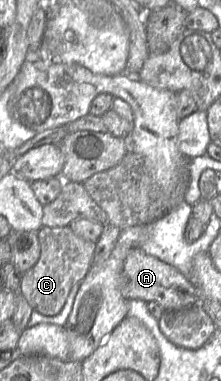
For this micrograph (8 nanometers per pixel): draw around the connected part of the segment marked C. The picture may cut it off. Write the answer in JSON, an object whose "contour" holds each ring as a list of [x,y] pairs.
{"contour":[[[41,226],[37,231],[40,256],[36,264],[22,274],[18,293],[34,311],[46,316],[58,314],[71,288],[80,284],[92,266],[96,243],[77,236],[69,226]]]}

